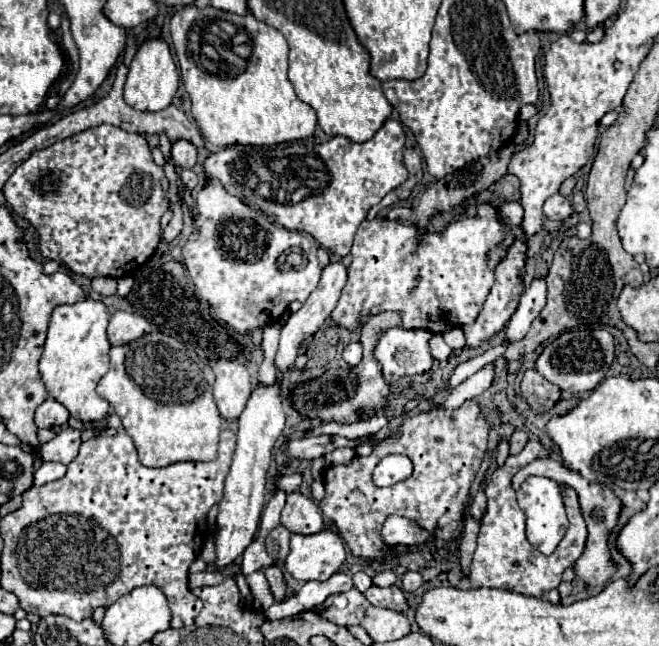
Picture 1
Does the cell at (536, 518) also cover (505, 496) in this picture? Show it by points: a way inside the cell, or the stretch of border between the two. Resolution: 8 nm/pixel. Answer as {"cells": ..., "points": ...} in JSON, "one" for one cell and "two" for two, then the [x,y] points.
{"cells":"two","points":[[516,491],[518,505],[521,507],[526,518],[527,540],[533,548],[536,548],[536,551],[541,552],[545,556],[550,556]]}

